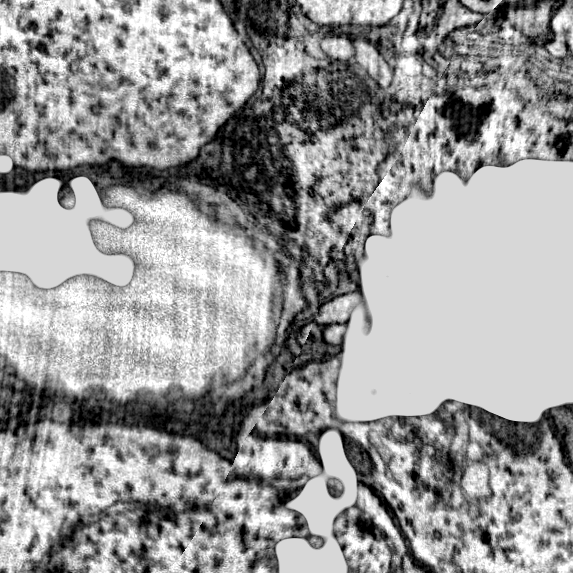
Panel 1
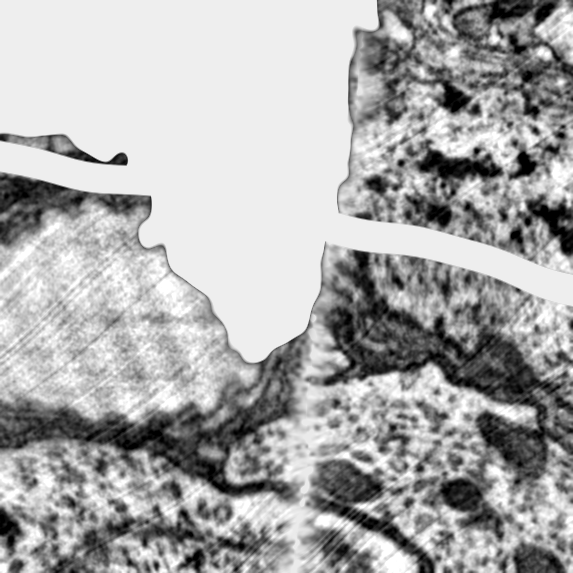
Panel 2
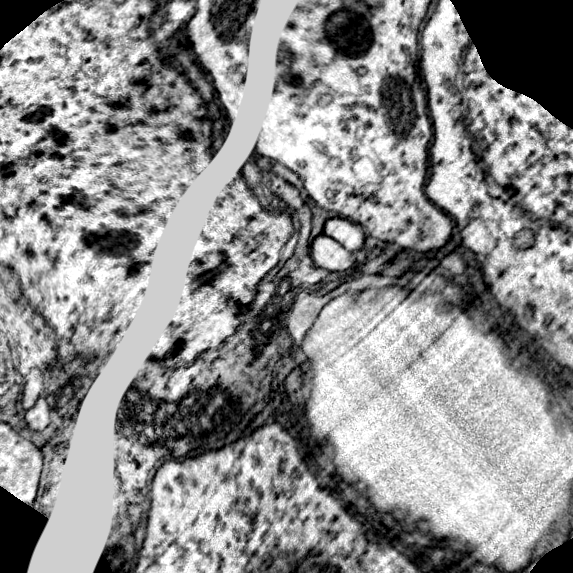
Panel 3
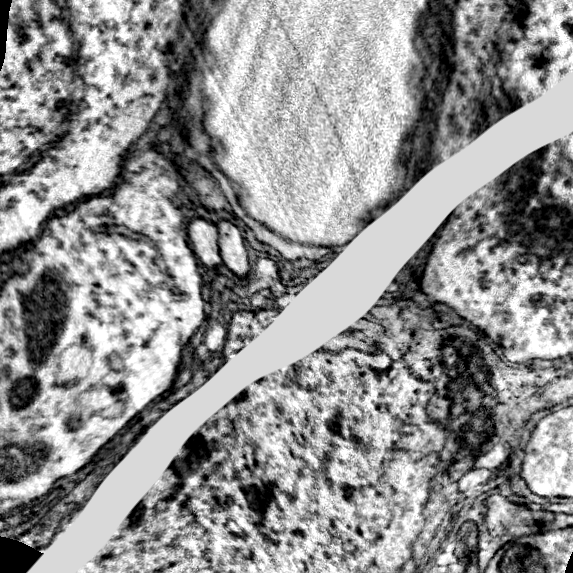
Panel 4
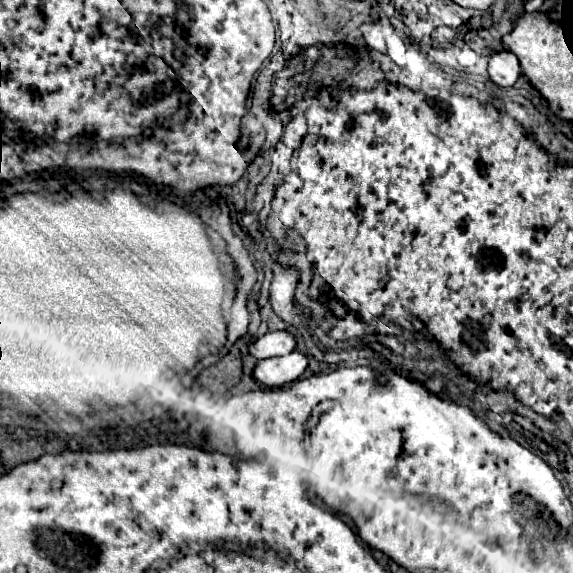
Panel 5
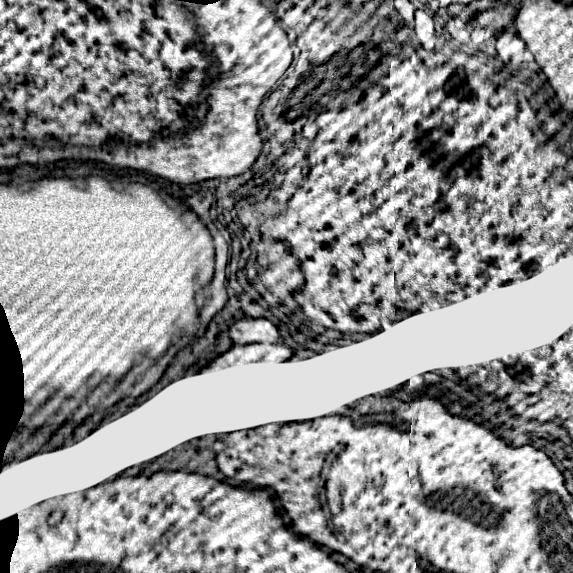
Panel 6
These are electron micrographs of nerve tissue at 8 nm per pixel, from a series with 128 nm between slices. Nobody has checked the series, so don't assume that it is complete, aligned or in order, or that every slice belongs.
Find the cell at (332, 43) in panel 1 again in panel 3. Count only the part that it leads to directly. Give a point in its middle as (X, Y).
(35, 416)

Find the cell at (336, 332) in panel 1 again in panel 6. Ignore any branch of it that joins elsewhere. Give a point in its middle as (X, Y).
(258, 357)

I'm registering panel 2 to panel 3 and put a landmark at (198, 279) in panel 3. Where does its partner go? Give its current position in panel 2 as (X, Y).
(381, 167)

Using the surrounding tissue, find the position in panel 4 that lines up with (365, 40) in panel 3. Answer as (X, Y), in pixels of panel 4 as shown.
(20, 373)

